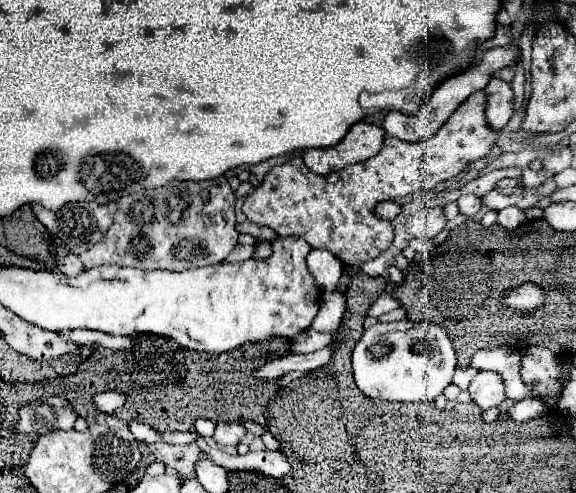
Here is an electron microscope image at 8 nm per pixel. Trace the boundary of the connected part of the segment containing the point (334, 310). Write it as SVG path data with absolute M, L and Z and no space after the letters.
M332 291L322 295L320 311L312 321L314 331L330 333L334 341L338 341L338 325L346 311L346 298L340 291Z

